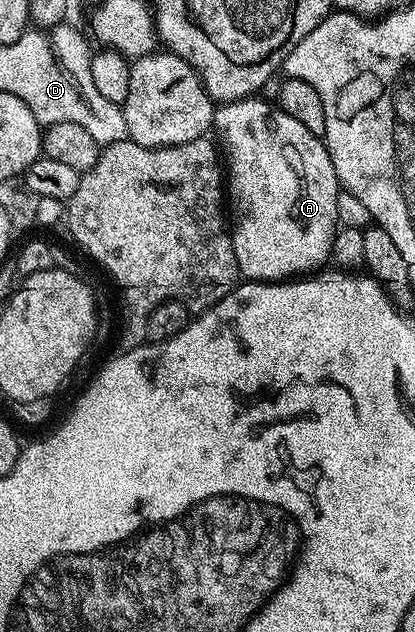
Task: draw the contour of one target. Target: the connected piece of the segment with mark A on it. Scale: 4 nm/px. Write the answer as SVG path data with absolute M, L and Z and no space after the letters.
M264 97L219 104L212 116L212 125L223 154L224 151L228 154L226 191L230 203L236 206L236 227L234 223L230 234L238 269L245 280L274 283L315 273L331 260L332 242L338 230L336 202L342 188L323 138L310 133L310 129L294 121L279 105L271 107L260 98Z

